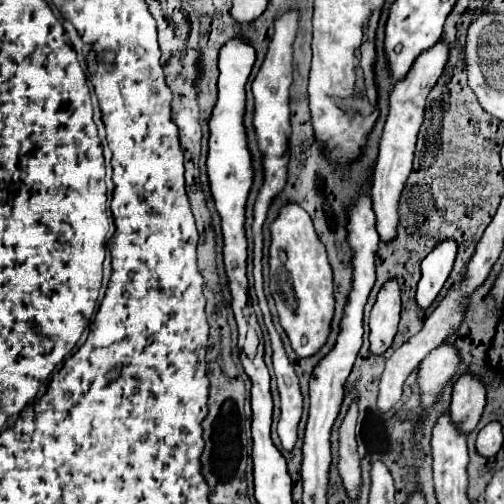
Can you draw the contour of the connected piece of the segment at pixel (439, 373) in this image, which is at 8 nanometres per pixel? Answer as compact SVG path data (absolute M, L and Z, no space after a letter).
M443 343L433 349L419 365L419 387L423 393L423 407L429 407L443 391L445 383L455 375L459 355L453 345Z

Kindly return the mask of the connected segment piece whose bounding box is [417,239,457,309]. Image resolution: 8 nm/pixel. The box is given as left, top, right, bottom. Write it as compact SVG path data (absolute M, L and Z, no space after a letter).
M445 239L437 243L435 249L421 263L421 281L417 285L417 303L421 309L427 309L439 295L453 269L455 257L457 243L453 239Z

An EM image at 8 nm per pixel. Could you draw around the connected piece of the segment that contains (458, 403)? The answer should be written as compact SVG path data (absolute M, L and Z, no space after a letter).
M467 371L453 383L453 401L451 401L451 417L457 427L465 433L475 429L483 415L485 407L485 385L479 375Z

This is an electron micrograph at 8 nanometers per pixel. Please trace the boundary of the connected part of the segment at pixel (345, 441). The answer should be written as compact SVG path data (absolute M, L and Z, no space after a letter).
M353 403L339 429L339 465L337 465L347 497L351 501L357 501L361 491L361 457L357 453L355 443L355 419L357 419L357 405Z

